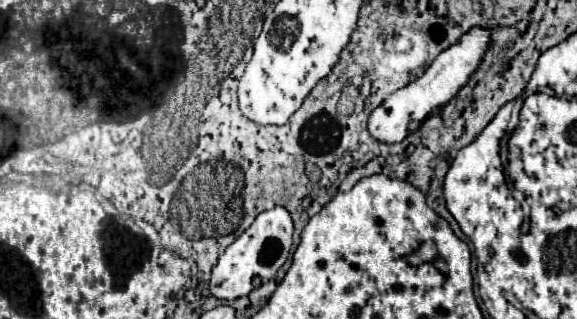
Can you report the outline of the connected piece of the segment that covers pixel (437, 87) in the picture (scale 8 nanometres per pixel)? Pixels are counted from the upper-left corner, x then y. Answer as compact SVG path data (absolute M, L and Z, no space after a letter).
M474 27L472 31L468 31L462 41L446 51L442 51L432 65L424 71L422 77L410 81L406 87L394 91L386 101L382 101L368 117L368 131L374 139L378 139L380 143L400 143L402 139L408 137L408 133L414 133L422 121L432 115L434 111L438 113L442 105L446 105L462 85L466 85L468 77L476 71L484 51L486 51L486 43L490 41L490 31Z

